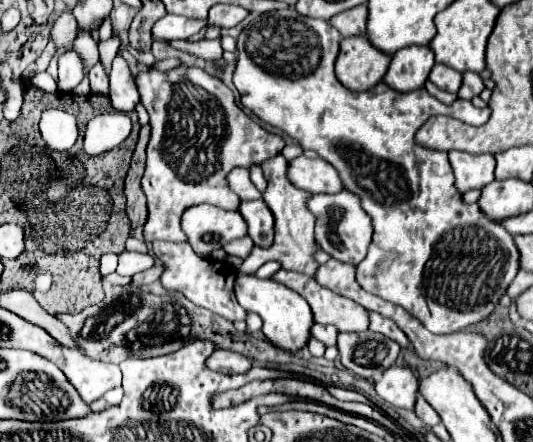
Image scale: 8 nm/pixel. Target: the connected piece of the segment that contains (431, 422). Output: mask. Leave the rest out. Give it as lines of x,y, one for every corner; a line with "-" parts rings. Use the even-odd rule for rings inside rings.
418,396
418,400
416,400
416,408
414,408
414,412
416,412
416,416
426,424
426,426
436,426
438,422
440,422
440,418
438,418
438,414
434,412
434,408
422,398
422,396

